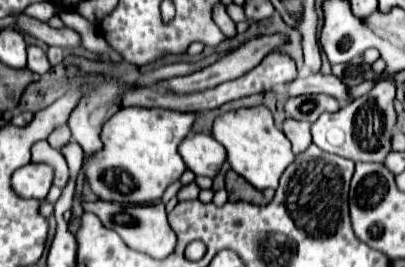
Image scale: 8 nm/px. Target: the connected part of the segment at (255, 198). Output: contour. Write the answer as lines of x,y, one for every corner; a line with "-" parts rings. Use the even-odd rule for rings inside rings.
234,171
226,173
226,191
228,191
228,199
230,201
238,201
240,199
240,201
256,203
256,205
264,205
274,195
272,189
266,189
266,191
254,189
248,181
238,177

